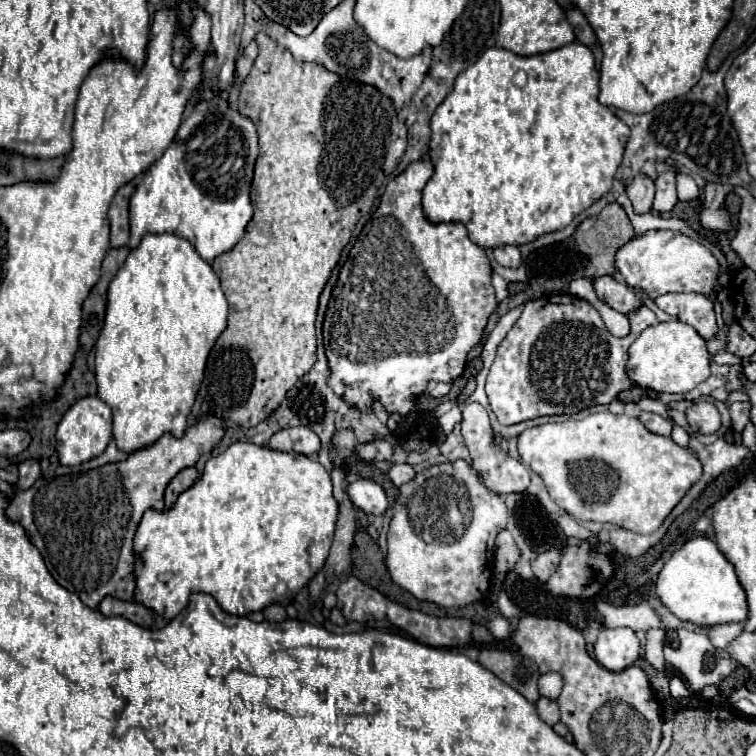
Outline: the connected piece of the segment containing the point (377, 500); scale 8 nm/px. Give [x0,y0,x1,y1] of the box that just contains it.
[348,480,388,516]

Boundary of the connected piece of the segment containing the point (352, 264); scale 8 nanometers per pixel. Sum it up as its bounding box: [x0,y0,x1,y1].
[324,158,498,414]

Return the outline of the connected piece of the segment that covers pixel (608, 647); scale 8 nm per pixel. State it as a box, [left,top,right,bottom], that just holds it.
[594,628,640,672]

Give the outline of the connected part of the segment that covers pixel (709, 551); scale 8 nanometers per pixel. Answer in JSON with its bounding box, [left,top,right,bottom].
[656,536,748,626]

